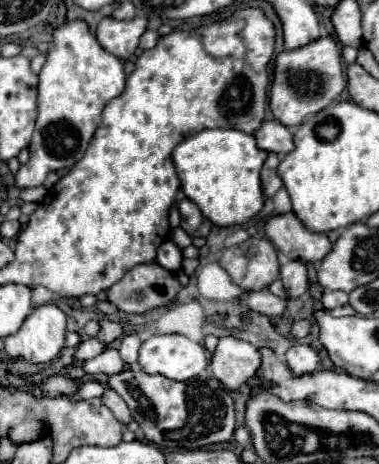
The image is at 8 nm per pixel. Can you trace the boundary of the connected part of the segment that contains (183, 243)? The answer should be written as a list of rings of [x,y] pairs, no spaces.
[[[176,227],[176,229],[172,229],[172,235],[170,235],[170,239],[180,247],[180,249],[184,249],[184,247],[188,247],[190,243],[192,243],[192,239],[190,239],[190,235],[182,229],[182,227]]]

